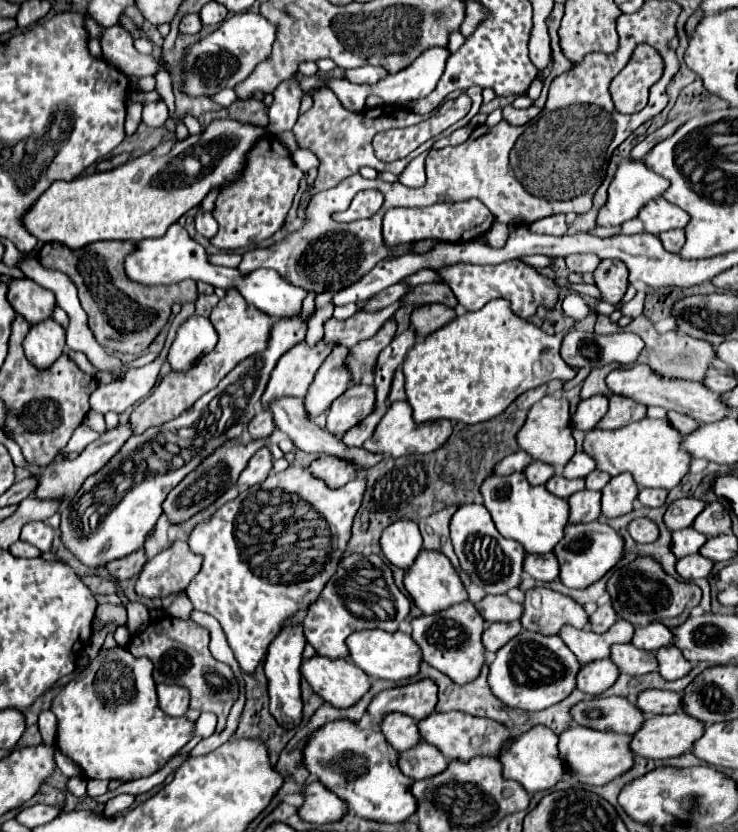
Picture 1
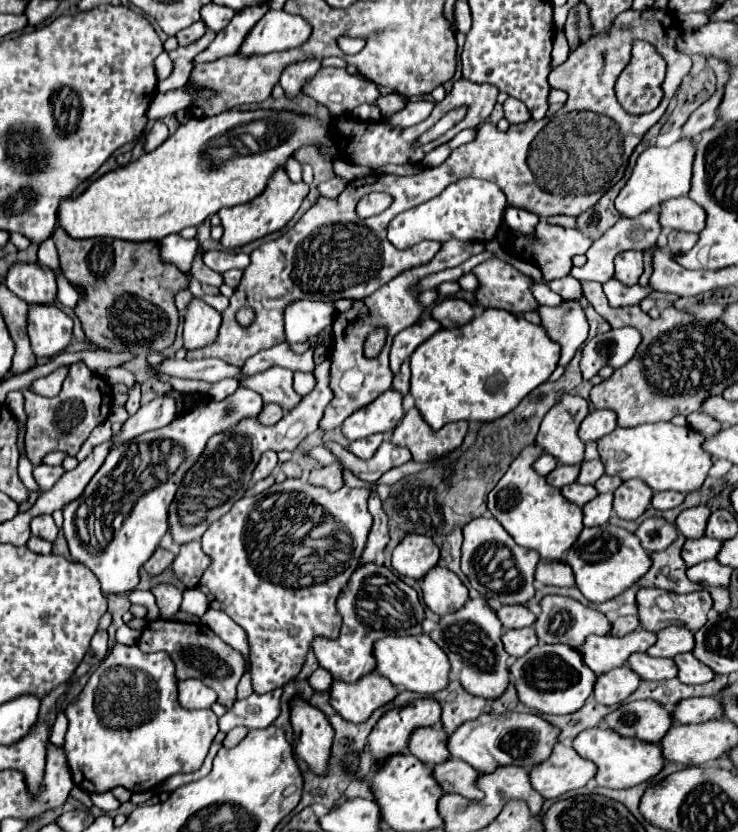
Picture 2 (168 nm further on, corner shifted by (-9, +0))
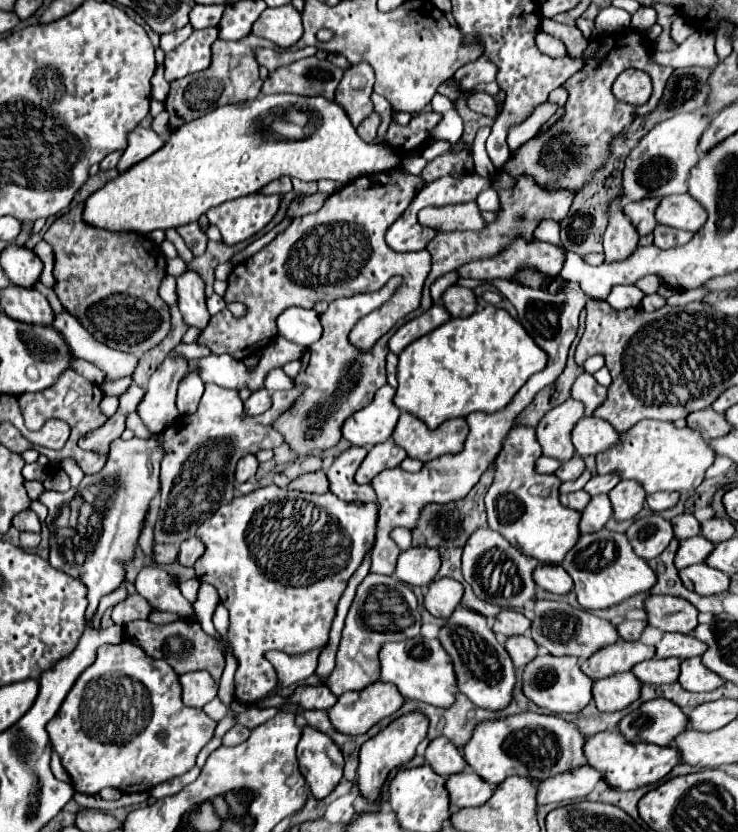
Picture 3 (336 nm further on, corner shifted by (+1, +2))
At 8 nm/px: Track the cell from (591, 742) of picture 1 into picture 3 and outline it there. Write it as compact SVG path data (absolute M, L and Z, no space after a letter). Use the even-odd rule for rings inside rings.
M607 730L593 738L587 738L585 756L587 756L589 766L599 770L605 776L605 782L619 790L635 790L647 784L655 784L663 780L677 764L681 764L681 754L677 752L675 746L661 748L661 746L645 744L645 742L631 744L625 740L625 736L619 730L613 730L613 732Z

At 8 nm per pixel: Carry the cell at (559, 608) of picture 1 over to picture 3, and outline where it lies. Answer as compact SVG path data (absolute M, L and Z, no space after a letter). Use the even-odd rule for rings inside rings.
M537 600L535 602L535 620L531 626L531 636L533 640L547 650L553 656L575 656L579 660L589 658L597 650L615 644L619 640L617 628L603 620L593 616L587 610L577 610L569 606L567 602L549 602L549 600Z

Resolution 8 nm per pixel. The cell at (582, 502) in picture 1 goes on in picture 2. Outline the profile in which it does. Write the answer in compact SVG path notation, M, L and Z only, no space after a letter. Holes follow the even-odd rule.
M597 494L595 500L589 500L587 506L583 506L583 524L585 526L601 526L611 516L611 502L613 494Z

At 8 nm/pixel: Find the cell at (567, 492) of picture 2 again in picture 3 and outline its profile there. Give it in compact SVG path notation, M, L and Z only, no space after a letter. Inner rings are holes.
M579 490L573 494L561 494L561 504L565 504L567 508L573 508L573 510L579 510L579 512L585 510L589 500L591 500L591 496L585 490Z

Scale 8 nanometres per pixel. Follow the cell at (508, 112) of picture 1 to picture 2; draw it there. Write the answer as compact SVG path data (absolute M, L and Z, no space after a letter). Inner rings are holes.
M515 98L505 100L505 120L509 124L521 124L531 120L531 112L527 112L527 106Z

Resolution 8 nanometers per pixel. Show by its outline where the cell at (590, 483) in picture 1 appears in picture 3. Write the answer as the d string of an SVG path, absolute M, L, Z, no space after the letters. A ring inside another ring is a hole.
M607 474L607 476L593 476L585 490L591 494L591 496L597 496L597 494L609 494L609 490L613 490L613 486L617 486L621 478L617 474Z

